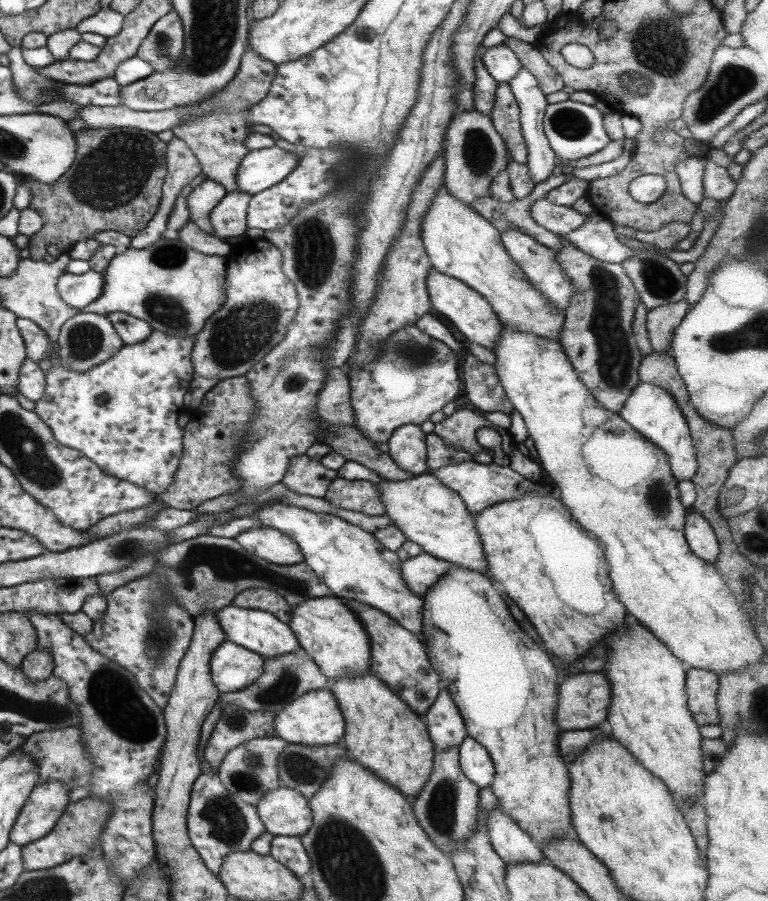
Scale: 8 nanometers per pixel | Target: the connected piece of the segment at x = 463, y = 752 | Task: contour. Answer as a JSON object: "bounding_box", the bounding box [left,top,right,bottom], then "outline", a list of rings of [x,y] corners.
{"bounding_box":[457,735,495,789],"outline":[[[469,735],[457,747],[458,763],[463,776],[478,789],[487,787],[495,774],[488,752]]]}

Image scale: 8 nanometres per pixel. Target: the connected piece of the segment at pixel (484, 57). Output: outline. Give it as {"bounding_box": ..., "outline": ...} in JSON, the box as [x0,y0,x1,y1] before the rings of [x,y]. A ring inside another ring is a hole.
{"bounding_box":[481,43,521,84],"outline":[[[503,43],[481,52],[481,62],[489,76],[497,84],[508,83],[511,77],[521,69],[521,64],[515,54]]]}

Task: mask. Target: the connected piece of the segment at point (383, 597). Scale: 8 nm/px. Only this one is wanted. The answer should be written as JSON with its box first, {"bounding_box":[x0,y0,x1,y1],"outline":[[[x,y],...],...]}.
{"bounding_box":[251,505,422,635],"outline":[[[295,505],[263,506],[251,514],[261,527],[268,527],[291,538],[303,555],[303,563],[323,581],[332,596],[357,600],[376,608],[401,628],[416,635],[422,627],[422,600],[407,588],[399,574],[400,558],[381,546],[373,536],[331,515],[319,515]]]}

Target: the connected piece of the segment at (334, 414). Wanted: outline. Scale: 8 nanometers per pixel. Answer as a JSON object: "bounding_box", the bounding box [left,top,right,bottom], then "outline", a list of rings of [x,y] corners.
{"bounding_box":[316,368,353,425],"outline":[[[341,368],[327,369],[326,381],[317,395],[316,413],[320,420],[329,424],[353,425],[350,386]]]}

